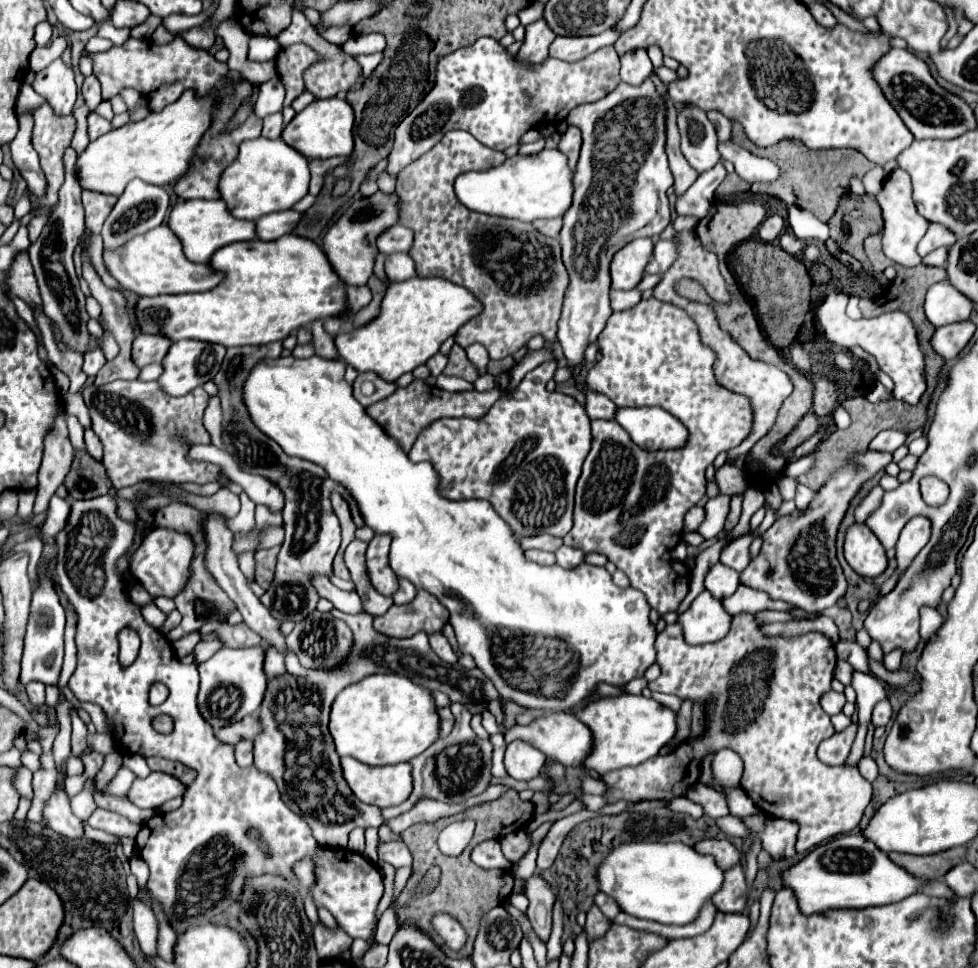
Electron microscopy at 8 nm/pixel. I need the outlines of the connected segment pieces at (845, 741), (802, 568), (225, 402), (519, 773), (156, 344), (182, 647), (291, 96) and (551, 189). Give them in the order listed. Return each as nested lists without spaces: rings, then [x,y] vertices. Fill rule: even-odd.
[[[852,724],[852,728],[846,728],[844,732],[836,732],[818,746],[818,758],[828,766],[842,766],[850,754],[854,736],[856,736],[856,724]]]
[[[866,452],[862,456],[856,456],[852,458],[840,472],[836,472],[818,492],[816,492],[816,498],[814,502],[810,504],[810,508],[802,514],[794,512],[790,516],[782,516],[782,518],[776,518],[776,522],[762,534],[764,538],[764,544],[762,544],[762,550],[756,558],[752,558],[750,566],[742,572],[742,584],[748,586],[748,588],[754,588],[754,590],[762,590],[766,592],[772,600],[784,600],[796,608],[802,608],[802,610],[808,610],[808,612],[822,612],[830,606],[836,604],[836,600],[840,598],[840,564],[836,560],[836,530],[844,518],[844,512],[850,504],[850,500],[854,498],[854,494],[858,492],[858,488],[870,478],[874,476],[878,470],[886,468],[888,464],[892,462],[892,454],[890,452]],[[854,462],[860,462],[862,468],[860,470],[854,470]]]
[[[282,342],[280,344],[266,344],[262,348],[254,346],[242,346],[242,348],[228,348],[224,364],[220,372],[214,376],[214,382],[220,392],[222,402],[222,440],[226,446],[226,452],[232,456],[236,454],[238,466],[244,472],[260,474],[262,478],[274,482],[282,494],[284,494],[284,530],[286,540],[278,554],[278,566],[276,566],[276,578],[270,586],[270,590],[260,596],[260,600],[266,604],[266,608],[278,618],[278,620],[304,620],[308,612],[316,608],[318,594],[310,586],[312,574],[324,574],[328,576],[332,570],[332,560],[338,552],[341,544],[341,529],[338,526],[338,518],[332,512],[330,506],[330,494],[342,492],[342,488],[328,480],[328,474],[322,468],[316,468],[316,464],[300,458],[288,456],[272,438],[268,438],[264,432],[260,432],[244,404],[244,382],[248,380],[252,368],[264,360],[264,358],[280,358]]]
[[[514,740],[506,748],[504,766],[512,778],[532,780],[540,774],[540,768],[544,766],[544,754],[524,740]]]
[[[140,334],[136,336],[132,360],[136,360],[136,366],[140,368],[152,362],[162,362],[170,346],[172,346],[172,340],[162,334]]]
[[[198,630],[190,633],[180,640],[177,640],[173,643],[173,648],[176,656],[178,658],[181,658],[190,654],[200,640],[201,635]]]
[[[294,44],[290,48],[282,48],[276,56],[278,74],[286,86],[286,100],[284,106],[290,106],[302,92],[304,86],[304,72],[320,60],[320,54],[306,44]]]
[[[544,148],[538,154],[516,154],[506,158],[504,164],[486,172],[464,172],[456,178],[454,190],[458,200],[470,210],[534,222],[540,218],[560,218],[566,214],[572,206],[572,180],[574,172],[568,168],[568,158],[558,148]]]

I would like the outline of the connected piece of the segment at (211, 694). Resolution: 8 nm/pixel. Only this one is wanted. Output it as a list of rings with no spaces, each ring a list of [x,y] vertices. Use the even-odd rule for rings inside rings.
[[[264,646],[252,648],[220,648],[210,660],[198,666],[200,670],[200,692],[198,708],[216,730],[224,724],[242,720],[248,714],[258,712],[264,694],[266,694],[266,676],[264,676]]]

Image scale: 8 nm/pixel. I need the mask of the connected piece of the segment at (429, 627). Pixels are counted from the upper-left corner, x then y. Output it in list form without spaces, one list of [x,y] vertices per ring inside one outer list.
[[[418,590],[416,598],[412,602],[402,604],[402,606],[392,606],[386,614],[376,616],[374,630],[384,636],[390,636],[390,638],[412,638],[418,632],[426,632],[426,634],[440,632],[442,626],[446,624],[446,620],[448,620],[448,610],[440,604],[440,600],[436,600],[436,596],[432,596],[426,590]]]

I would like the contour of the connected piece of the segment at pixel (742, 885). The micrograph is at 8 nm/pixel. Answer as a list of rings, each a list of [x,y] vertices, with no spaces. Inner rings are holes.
[[[740,866],[726,872],[724,888],[718,892],[716,898],[712,898],[712,902],[720,912],[744,912],[748,904],[748,886],[744,870]]]

